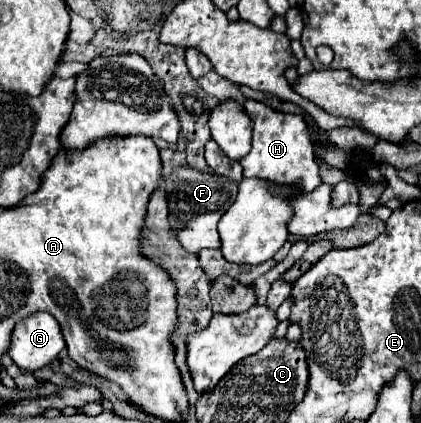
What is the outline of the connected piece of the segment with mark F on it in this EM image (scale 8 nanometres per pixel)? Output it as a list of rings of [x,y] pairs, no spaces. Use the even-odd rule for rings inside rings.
[[[186,163],[166,177],[166,193],[168,193],[168,221],[172,231],[176,231],[178,243],[188,253],[198,253],[200,249],[218,249],[220,239],[212,235],[218,233],[216,225],[220,217],[228,211],[228,207],[236,199],[236,183],[214,173],[200,173]]]

